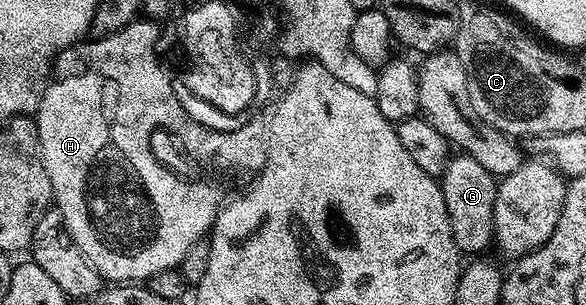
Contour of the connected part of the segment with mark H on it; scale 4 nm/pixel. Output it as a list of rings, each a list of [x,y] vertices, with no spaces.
[[[136,19],[123,27],[122,30],[98,36],[96,39],[92,39],[93,41],[82,40],[76,45],[70,45],[62,53],[58,53],[55,62],[57,81],[50,80],[46,84],[44,91],[41,92],[41,102],[35,114],[37,144],[41,147],[41,162],[47,171],[47,179],[51,179],[55,209],[61,212],[60,220],[67,227],[67,231],[71,235],[72,241],[79,247],[79,251],[89,261],[89,265],[95,267],[97,274],[109,283],[145,283],[148,282],[151,275],[155,275],[155,271],[178,268],[183,255],[187,255],[190,247],[196,241],[202,240],[213,227],[215,210],[218,205],[212,187],[204,185],[201,181],[184,181],[186,178],[182,174],[160,165],[149,146],[149,136],[153,131],[166,129],[177,138],[181,148],[194,162],[197,160],[199,164],[206,165],[209,169],[253,169],[252,171],[257,171],[267,159],[267,125],[264,120],[260,121],[259,118],[250,116],[243,123],[243,127],[239,127],[235,131],[215,131],[203,127],[203,123],[195,123],[195,119],[191,119],[191,115],[187,115],[187,111],[183,111],[179,99],[175,99],[171,77],[165,74],[164,67],[157,62],[157,40],[161,37],[161,33],[157,29],[160,29],[158,22]]]

